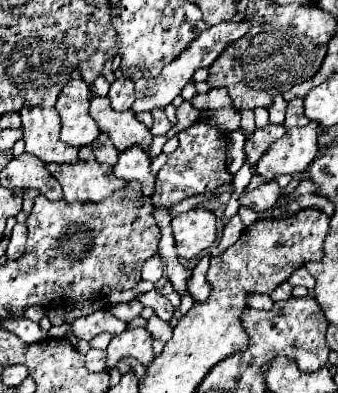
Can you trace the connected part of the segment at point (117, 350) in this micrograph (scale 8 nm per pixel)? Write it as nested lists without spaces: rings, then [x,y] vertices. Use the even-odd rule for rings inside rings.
[[[126,329],[124,333],[116,335],[108,345],[108,369],[116,369],[118,361],[124,357],[134,357],[142,365],[150,365],[154,359],[152,353],[152,337],[146,329]]]

